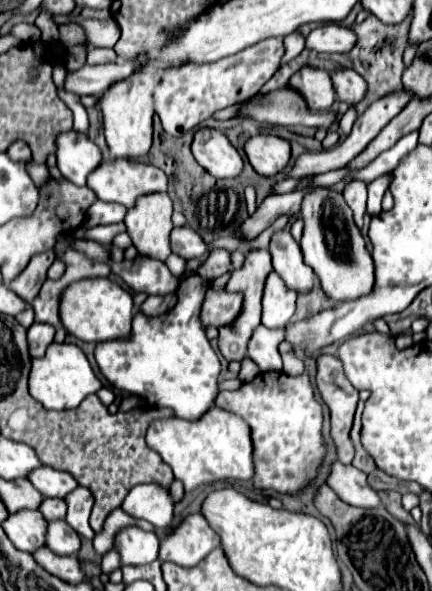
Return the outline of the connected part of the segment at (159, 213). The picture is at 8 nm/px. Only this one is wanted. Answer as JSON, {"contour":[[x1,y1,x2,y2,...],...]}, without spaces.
{"contour":[[168,195,140,197,136,209,128,211,124,223,140,255,156,261,166,261,170,257,170,233,174,225,172,201]]}

